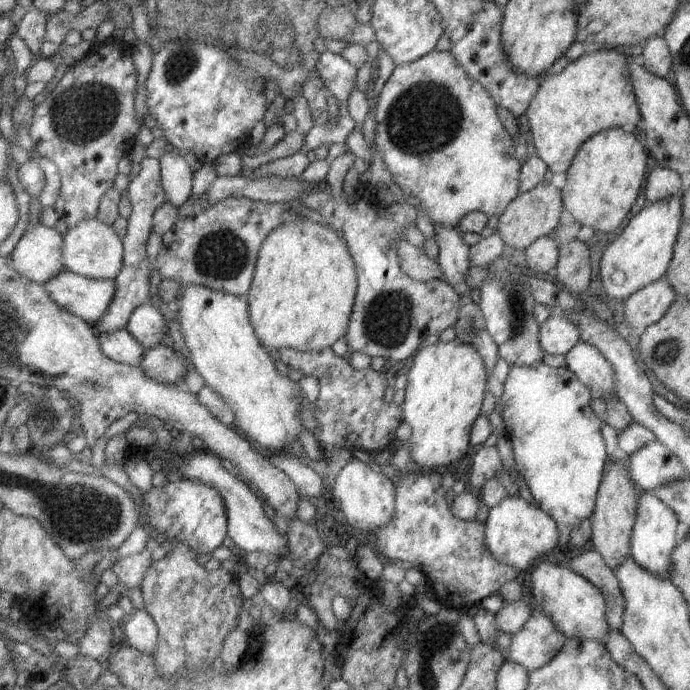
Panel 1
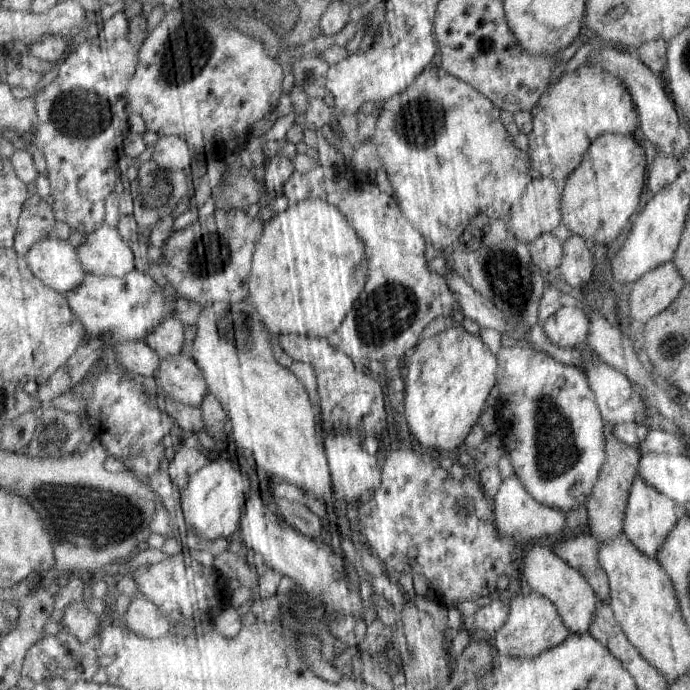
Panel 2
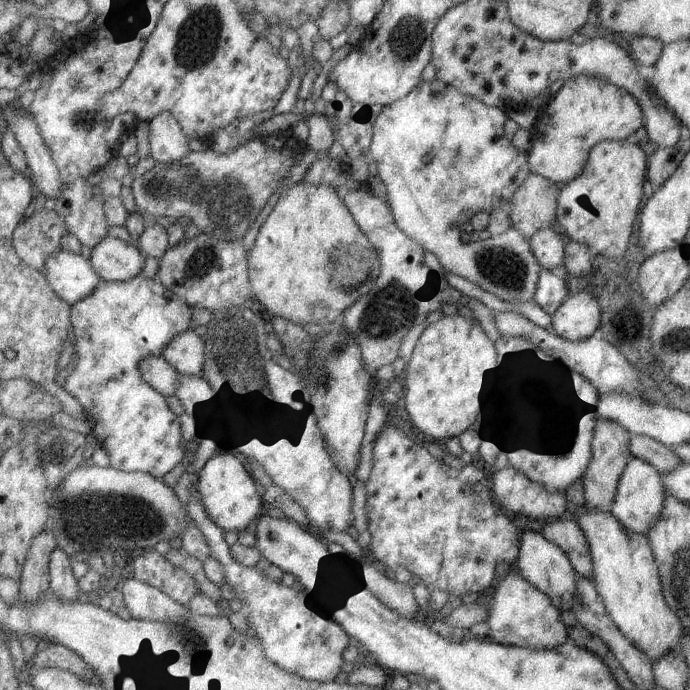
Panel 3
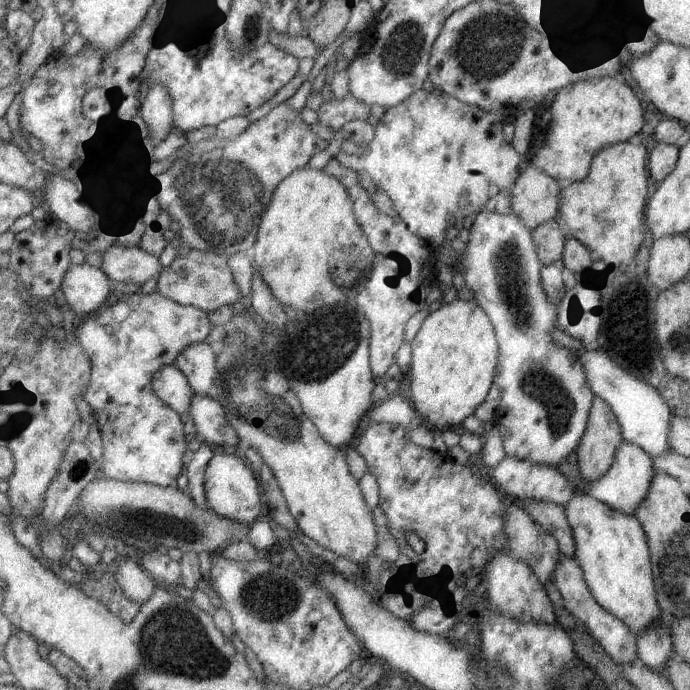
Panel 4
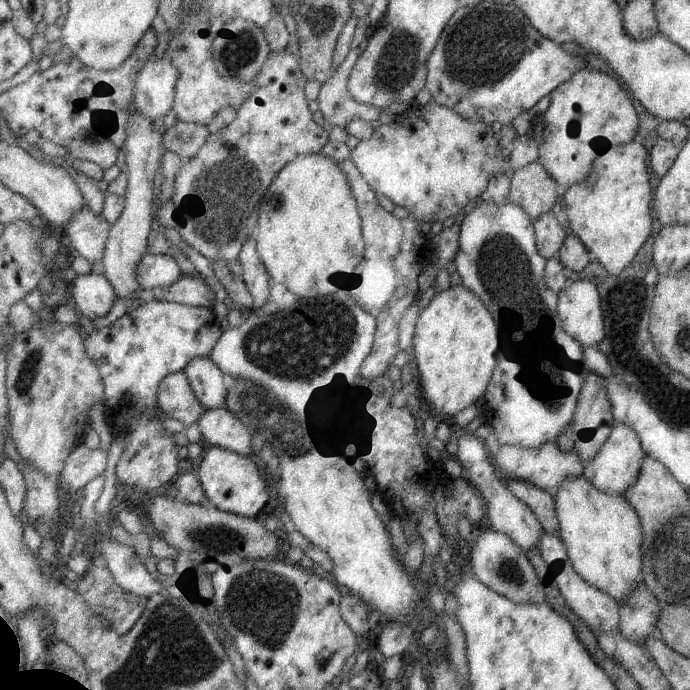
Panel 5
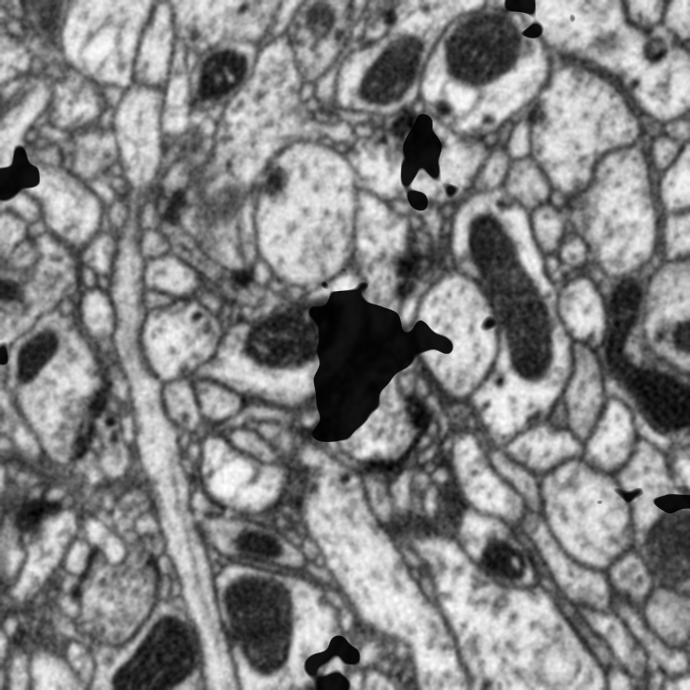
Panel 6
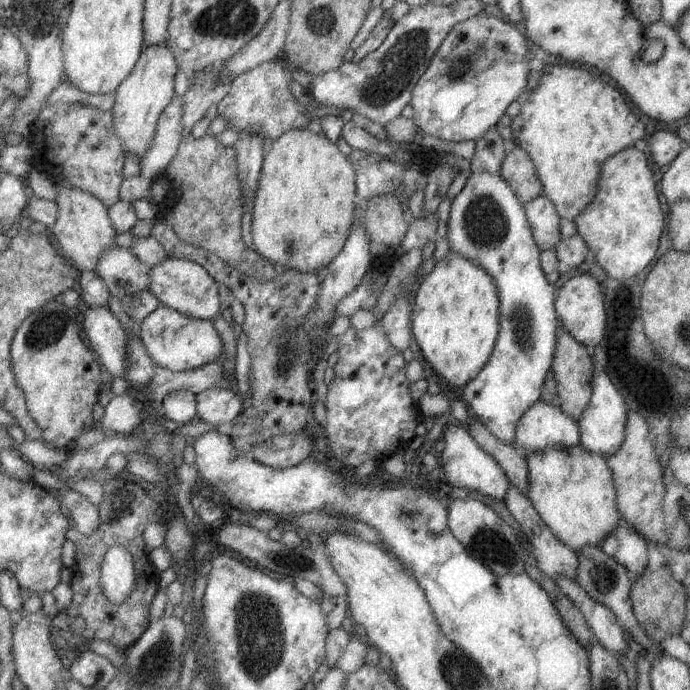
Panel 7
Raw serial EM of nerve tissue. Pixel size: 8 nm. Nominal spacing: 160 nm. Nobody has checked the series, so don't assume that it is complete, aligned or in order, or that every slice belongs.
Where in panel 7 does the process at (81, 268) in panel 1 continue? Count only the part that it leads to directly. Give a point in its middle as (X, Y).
(180, 285)

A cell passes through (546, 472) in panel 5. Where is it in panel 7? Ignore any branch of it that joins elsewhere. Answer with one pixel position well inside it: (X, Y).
(544, 425)

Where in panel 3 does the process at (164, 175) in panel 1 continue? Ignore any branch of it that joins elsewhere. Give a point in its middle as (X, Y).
(167, 144)

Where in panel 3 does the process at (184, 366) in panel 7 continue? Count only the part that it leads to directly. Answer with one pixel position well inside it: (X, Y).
(117, 324)

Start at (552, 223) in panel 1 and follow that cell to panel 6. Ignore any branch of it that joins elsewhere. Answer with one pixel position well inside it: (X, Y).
(525, 181)

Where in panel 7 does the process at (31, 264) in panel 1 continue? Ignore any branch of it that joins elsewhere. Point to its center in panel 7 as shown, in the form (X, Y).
(107, 338)

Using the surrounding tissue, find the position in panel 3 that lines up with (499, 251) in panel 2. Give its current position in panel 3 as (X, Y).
(499, 251)

